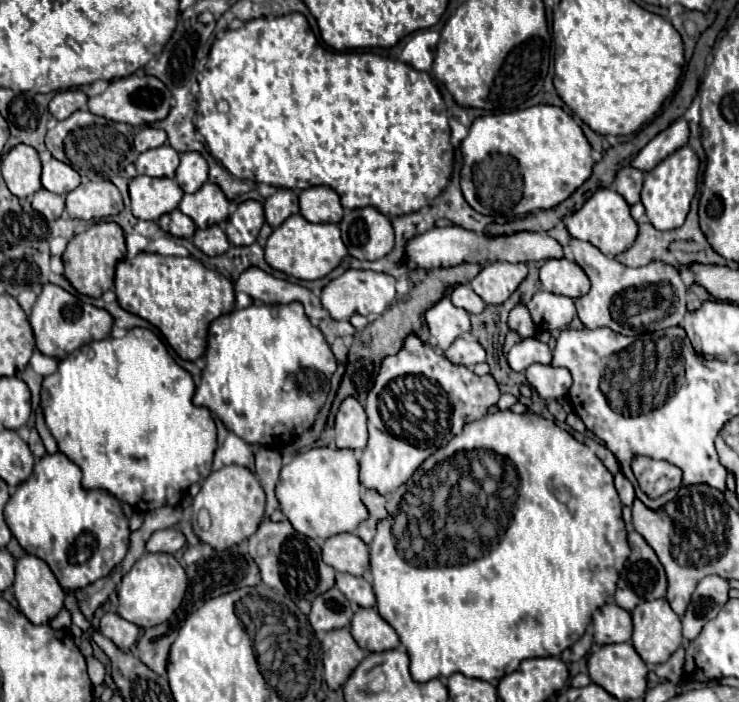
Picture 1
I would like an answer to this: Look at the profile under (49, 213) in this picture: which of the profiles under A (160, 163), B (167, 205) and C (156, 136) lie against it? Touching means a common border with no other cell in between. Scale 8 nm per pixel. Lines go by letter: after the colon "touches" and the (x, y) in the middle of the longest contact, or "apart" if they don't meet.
A: apart
B: apart
C: apart

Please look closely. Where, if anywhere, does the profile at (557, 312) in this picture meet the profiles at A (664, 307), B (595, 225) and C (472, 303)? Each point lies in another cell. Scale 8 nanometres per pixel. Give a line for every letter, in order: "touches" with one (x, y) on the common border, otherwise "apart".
A: touches (575, 307)
B: apart
C: apart

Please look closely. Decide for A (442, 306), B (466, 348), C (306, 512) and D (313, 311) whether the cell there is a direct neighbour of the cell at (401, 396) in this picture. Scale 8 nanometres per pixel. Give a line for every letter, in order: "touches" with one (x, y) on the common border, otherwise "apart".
A: touches (434, 345)
B: touches (454, 363)
C: touches (358, 471)
D: apart

